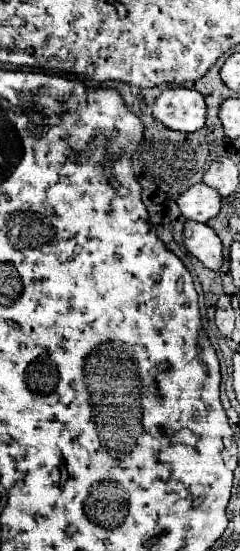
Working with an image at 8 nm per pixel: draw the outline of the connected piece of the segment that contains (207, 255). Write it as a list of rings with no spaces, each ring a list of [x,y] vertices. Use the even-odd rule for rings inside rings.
[[[188,220],[184,226],[184,246],[206,268],[220,270],[220,266],[222,266],[222,242],[208,224]]]

